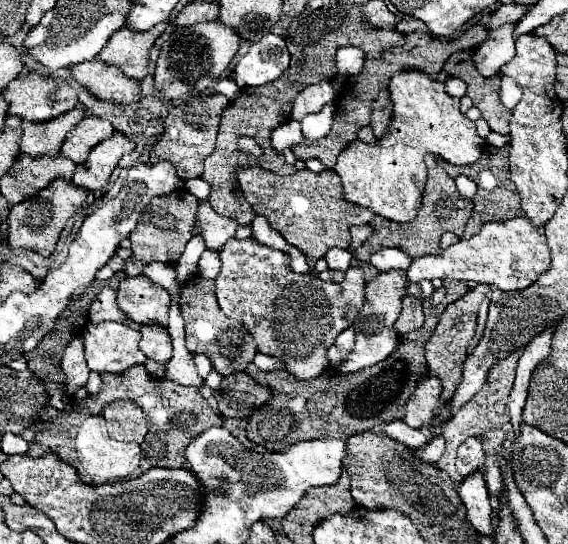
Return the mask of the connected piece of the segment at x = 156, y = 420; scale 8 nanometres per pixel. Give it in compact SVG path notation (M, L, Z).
M144 365L132 367L130 371L126 371L124 375L102 375L102 391L94 397L86 397L78 403L74 403L74 407L78 409L76 419L80 421L84 417L90 415L98 415L102 413L102 409L114 401L120 399L128 399L134 401L148 417L148 435L142 441L142 461L138 471L134 473L136 477L152 467L174 467L174 469L188 469L188 461L184 457L184 451L188 447L188 443L192 443L196 439L198 433L214 427L214 425L222 425L222 417L210 407L210 403L202 397L198 387L184 387L180 383L168 381L168 379L156 379L150 377L148 371L144 369Z

